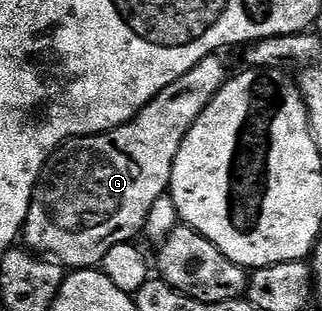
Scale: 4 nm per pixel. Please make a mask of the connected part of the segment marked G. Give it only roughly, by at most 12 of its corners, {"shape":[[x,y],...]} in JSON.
{"shape":[[218,53],[135,119],[67,139],[25,246],[94,269],[137,240],[184,137],[226,84]]}

